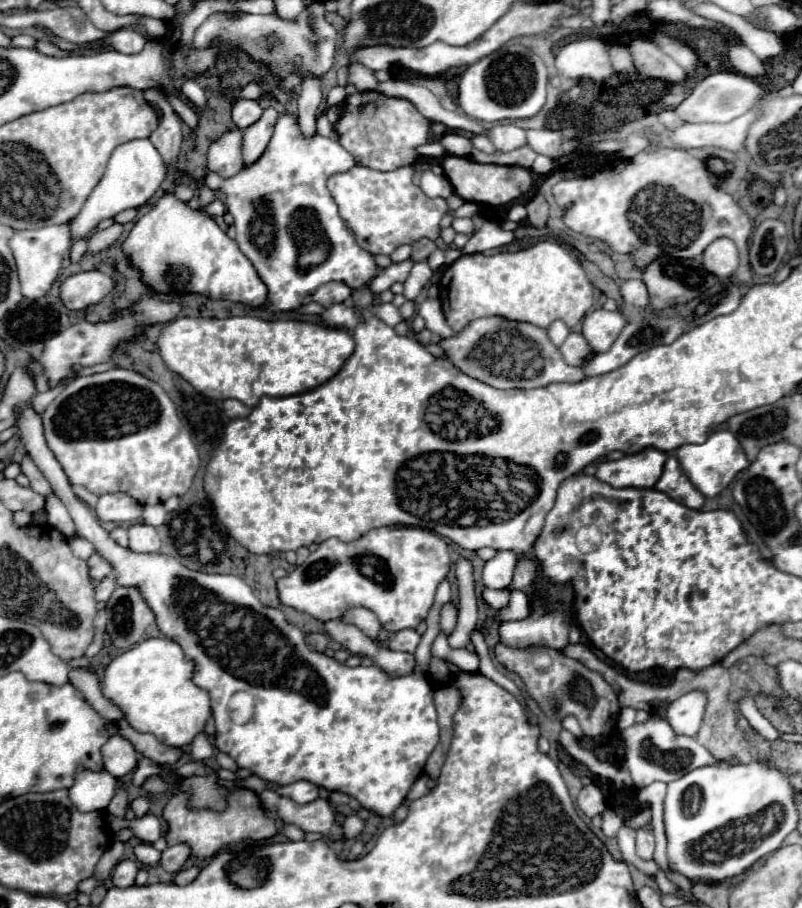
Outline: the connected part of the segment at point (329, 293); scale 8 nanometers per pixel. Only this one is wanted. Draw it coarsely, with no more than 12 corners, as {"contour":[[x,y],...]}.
{"contour":[[327,282],[315,290],[313,300],[331,306],[347,300],[351,288]]}

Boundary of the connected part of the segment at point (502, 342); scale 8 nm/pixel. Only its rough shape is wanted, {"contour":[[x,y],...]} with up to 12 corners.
{"contour":[[503,316],[439,340],[493,388],[581,382],[547,330]]}

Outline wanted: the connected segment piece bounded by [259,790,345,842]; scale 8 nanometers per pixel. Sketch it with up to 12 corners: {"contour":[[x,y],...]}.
{"contour":[[273,790],[259,802],[269,816],[333,842],[343,826],[325,798],[297,804]]}

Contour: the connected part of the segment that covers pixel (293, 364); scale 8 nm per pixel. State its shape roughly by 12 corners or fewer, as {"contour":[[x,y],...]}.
{"contour":[[167,322],[157,350],[207,398],[293,396],[353,354],[343,328]]}

